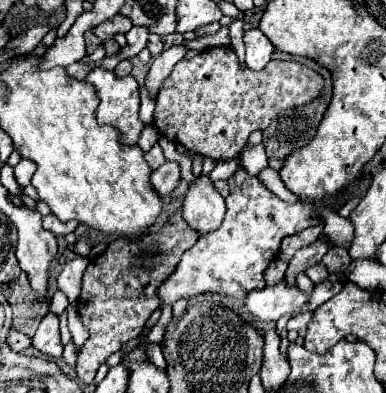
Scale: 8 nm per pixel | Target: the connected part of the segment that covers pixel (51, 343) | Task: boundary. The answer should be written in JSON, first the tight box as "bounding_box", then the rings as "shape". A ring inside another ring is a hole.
{"bounding_box":[33,313,63,357],"shape":[[[47,313],[41,319],[39,329],[33,335],[33,347],[37,347],[45,355],[61,357],[63,345],[61,345],[61,339],[59,339],[59,319],[57,319],[55,313]]]}

